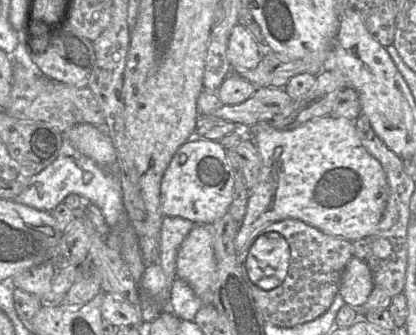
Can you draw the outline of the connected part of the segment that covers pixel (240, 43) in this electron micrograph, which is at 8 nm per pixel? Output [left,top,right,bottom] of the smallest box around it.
[227,23,264,71]

